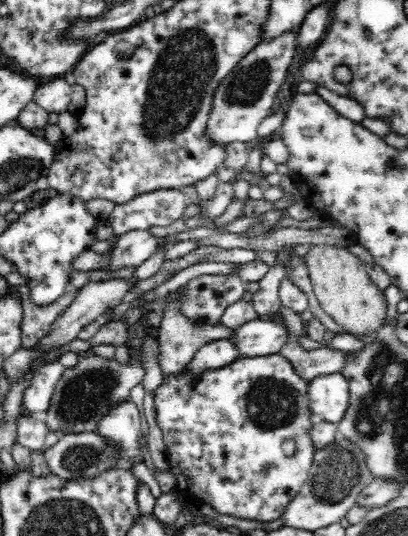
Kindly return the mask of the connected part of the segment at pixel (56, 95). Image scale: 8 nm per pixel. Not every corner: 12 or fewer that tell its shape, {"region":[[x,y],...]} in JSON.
{"region":[[62,76],[42,81],[33,101],[49,113],[68,108],[72,86]]}

